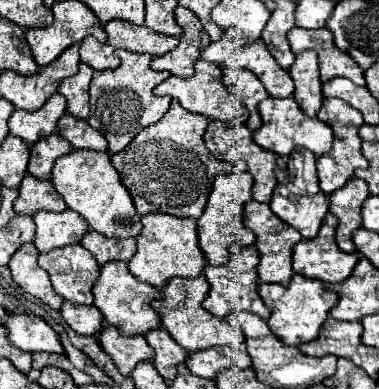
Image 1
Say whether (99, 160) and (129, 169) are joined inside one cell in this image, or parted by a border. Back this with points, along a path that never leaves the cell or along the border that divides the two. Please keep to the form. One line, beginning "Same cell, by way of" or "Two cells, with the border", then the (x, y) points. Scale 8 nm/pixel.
Two cells, with the border (111, 154), (110, 159), (116, 171), (118, 171), (124, 187), (132, 196), (136, 211), (142, 216)

